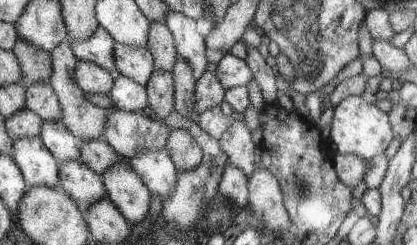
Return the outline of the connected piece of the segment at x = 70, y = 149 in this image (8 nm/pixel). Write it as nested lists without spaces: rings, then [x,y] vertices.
[[[43,121],[39,137],[60,164],[65,163],[65,161],[77,161],[80,159],[82,140],[73,135],[62,121]]]

